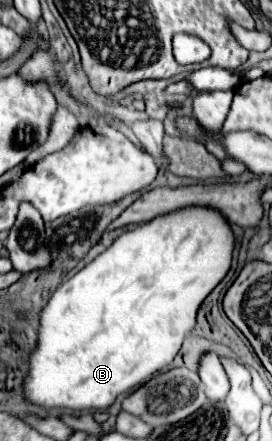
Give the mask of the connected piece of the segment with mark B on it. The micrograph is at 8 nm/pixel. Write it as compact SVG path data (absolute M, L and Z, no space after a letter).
M182 208L180 212L168 212L168 216L158 216L156 220L144 222L136 226L134 230L124 232L120 238L114 240L114 244L104 250L100 256L96 256L88 266L84 266L78 274L74 274L70 280L66 280L48 300L40 314L40 330L38 330L38 346L30 356L30 366L28 366L28 376L24 382L24 396L26 400L46 406L46 408L70 408L70 410L106 410L118 394L130 392L132 388L138 388L146 380L150 380L156 372L160 372L164 366L168 366L174 356L178 354L186 334L194 328L196 324L196 314L204 298L224 280L232 266L232 252L234 252L234 232L224 216L216 212L214 208Z

